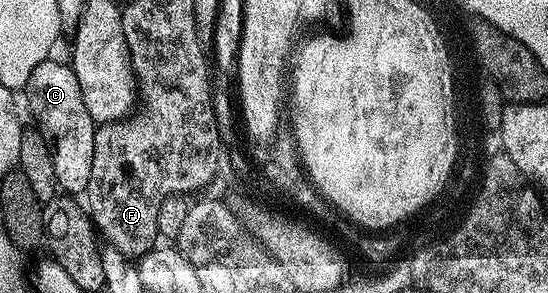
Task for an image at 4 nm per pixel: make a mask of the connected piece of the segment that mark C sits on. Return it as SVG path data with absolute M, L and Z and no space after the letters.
M49 59L34 67L26 86L28 109L32 112L35 128L48 140L54 159L54 175L57 186L65 194L80 195L90 183L90 167L94 167L94 135L98 125L92 120L86 103L82 100L82 87L78 87L78 75L71 64L64 65L57 59Z

